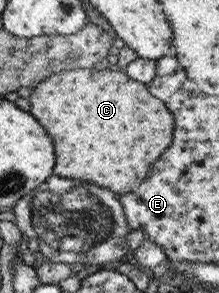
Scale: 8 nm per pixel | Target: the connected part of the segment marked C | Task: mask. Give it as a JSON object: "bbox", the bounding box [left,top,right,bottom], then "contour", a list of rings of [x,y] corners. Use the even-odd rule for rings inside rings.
{"bbox":[28,69,173,195],"contour":[[[71,69],[57,74],[52,74],[38,82],[28,97],[29,112],[39,121],[46,133],[51,136],[53,143],[53,152],[55,153],[55,162],[57,168],[53,166],[53,174],[61,176],[61,178],[79,178],[81,180],[93,183],[95,186],[110,190],[115,195],[133,190],[147,176],[150,164],[169,146],[172,139],[173,117],[169,109],[159,100],[155,98],[148,90],[147,85],[137,82],[129,78],[124,70],[118,69],[113,71],[110,69],[95,70],[95,69]]]}

